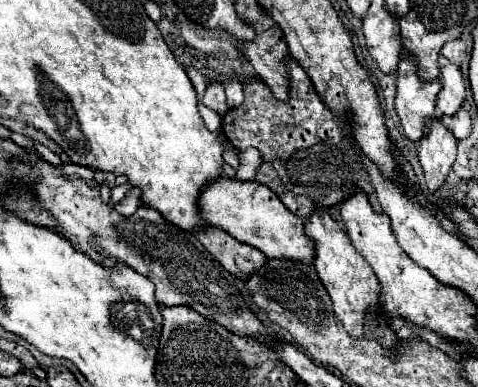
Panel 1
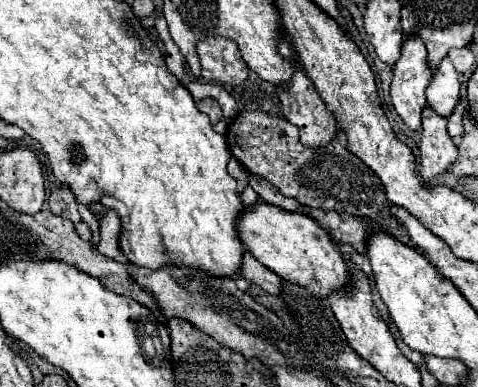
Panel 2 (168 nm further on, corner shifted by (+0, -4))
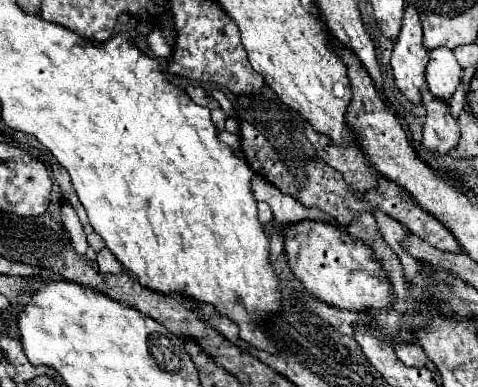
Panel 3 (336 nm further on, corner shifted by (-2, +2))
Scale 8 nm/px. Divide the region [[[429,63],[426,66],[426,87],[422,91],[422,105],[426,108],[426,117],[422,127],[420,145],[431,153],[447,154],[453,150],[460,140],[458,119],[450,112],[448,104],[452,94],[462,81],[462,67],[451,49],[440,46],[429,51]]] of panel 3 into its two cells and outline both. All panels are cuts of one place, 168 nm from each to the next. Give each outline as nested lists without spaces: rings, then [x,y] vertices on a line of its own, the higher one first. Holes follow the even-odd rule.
[[[440,46],[429,51],[429,63],[426,66],[426,87],[435,98],[446,101],[462,81],[462,67],[451,49]]]
[[[425,87],[421,104],[426,108],[426,117],[420,145],[431,153],[449,153],[459,143],[460,126],[450,112],[448,101],[435,98]]]

